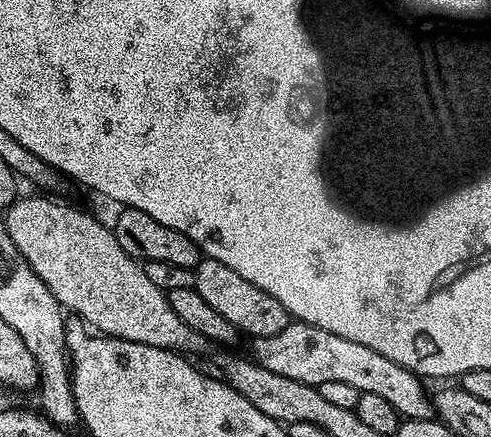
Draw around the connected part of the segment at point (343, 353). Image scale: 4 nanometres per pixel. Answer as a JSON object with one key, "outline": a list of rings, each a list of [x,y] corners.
{"outline":[[[292,322],[281,330],[281,334],[273,334],[269,338],[257,336],[250,344],[250,355],[256,364],[271,370],[273,374],[316,386],[321,382],[346,382],[348,386],[357,386],[360,393],[372,392],[386,398],[400,417],[409,420],[432,419],[433,400],[423,389],[424,381],[407,368],[397,366],[397,362],[385,358],[385,354],[377,354],[377,350],[361,346],[361,342],[349,342],[349,338],[329,334],[329,330],[321,330],[312,324]]]}

